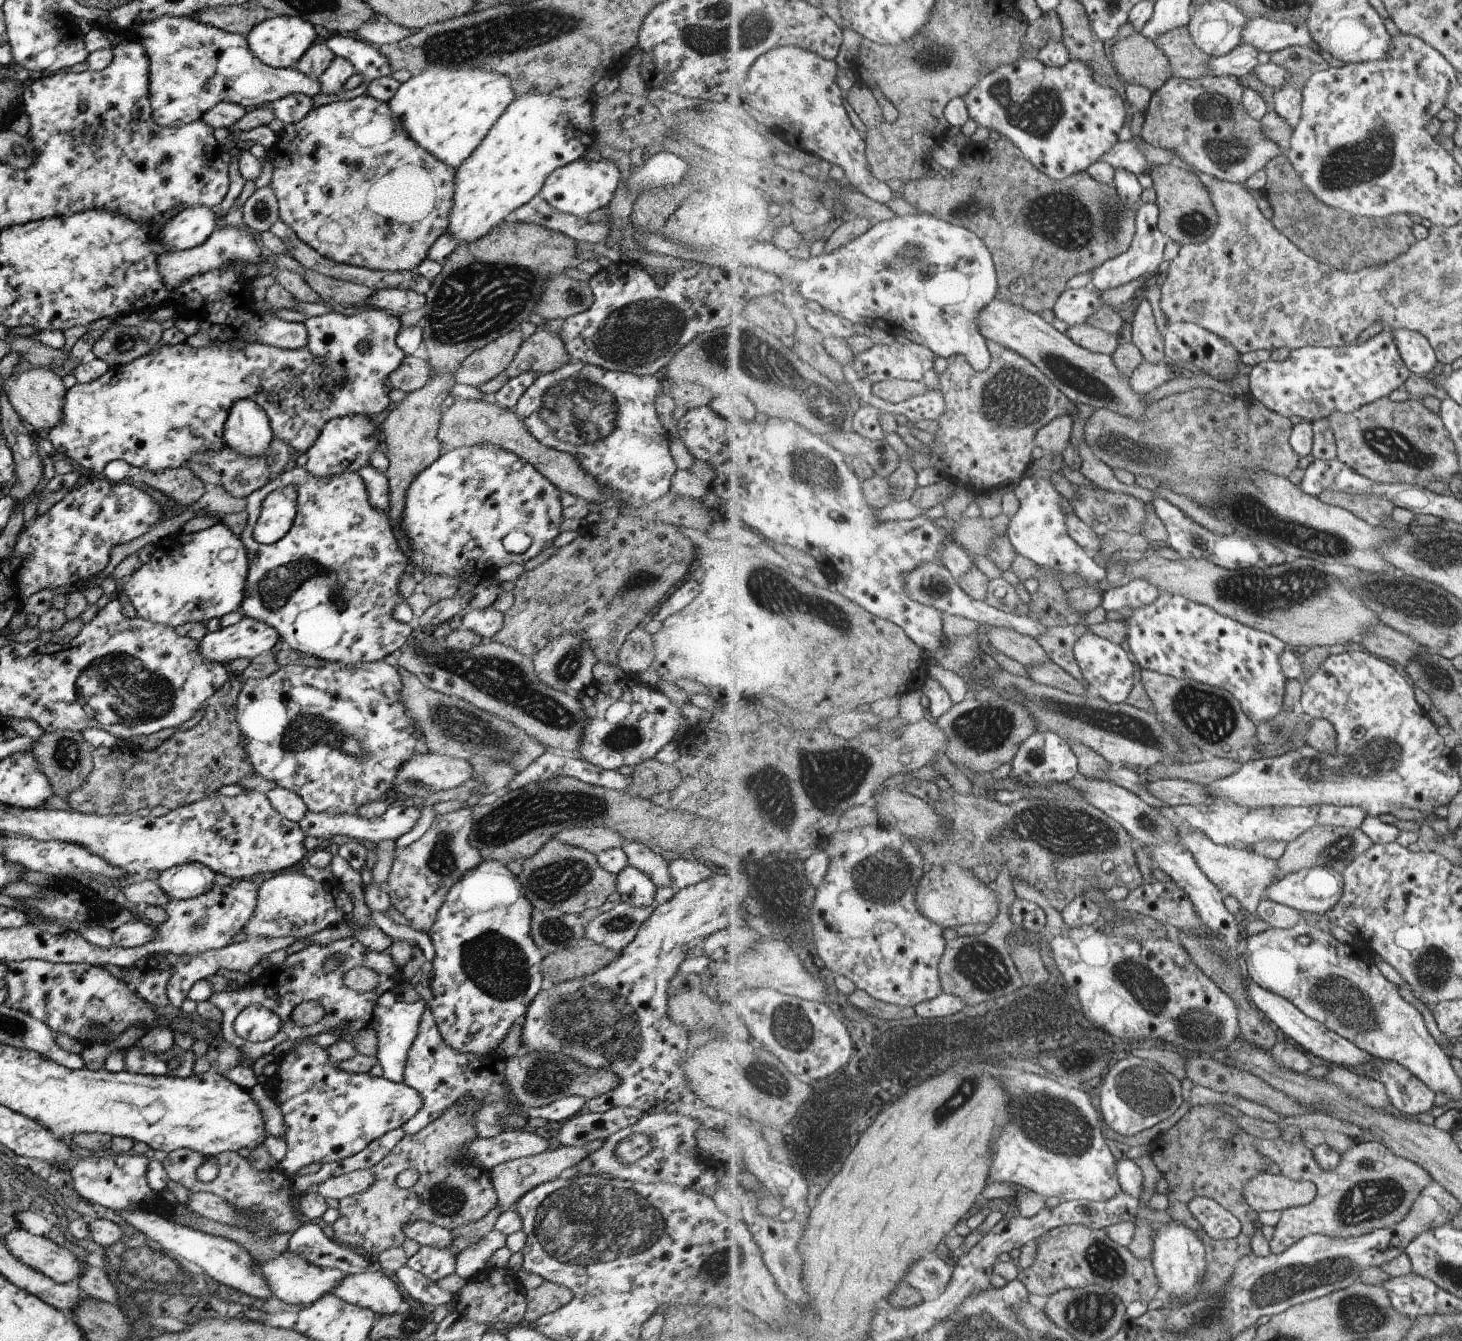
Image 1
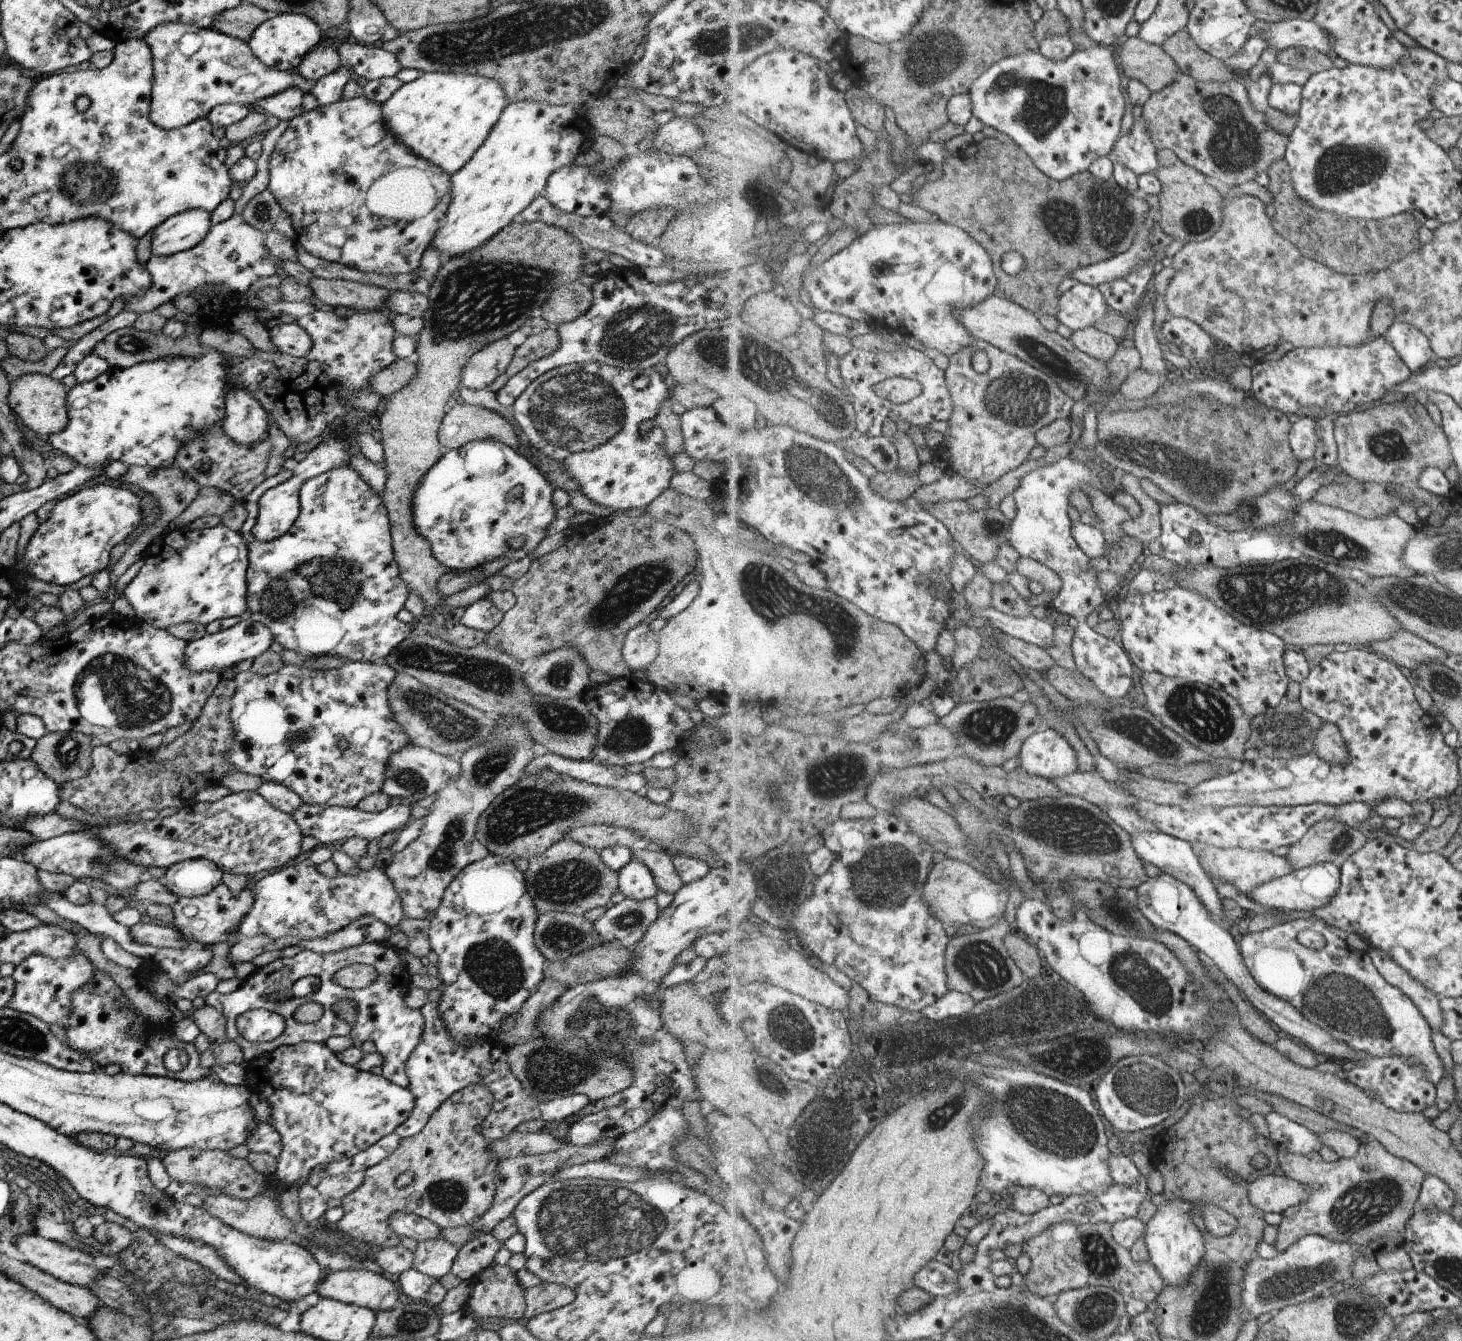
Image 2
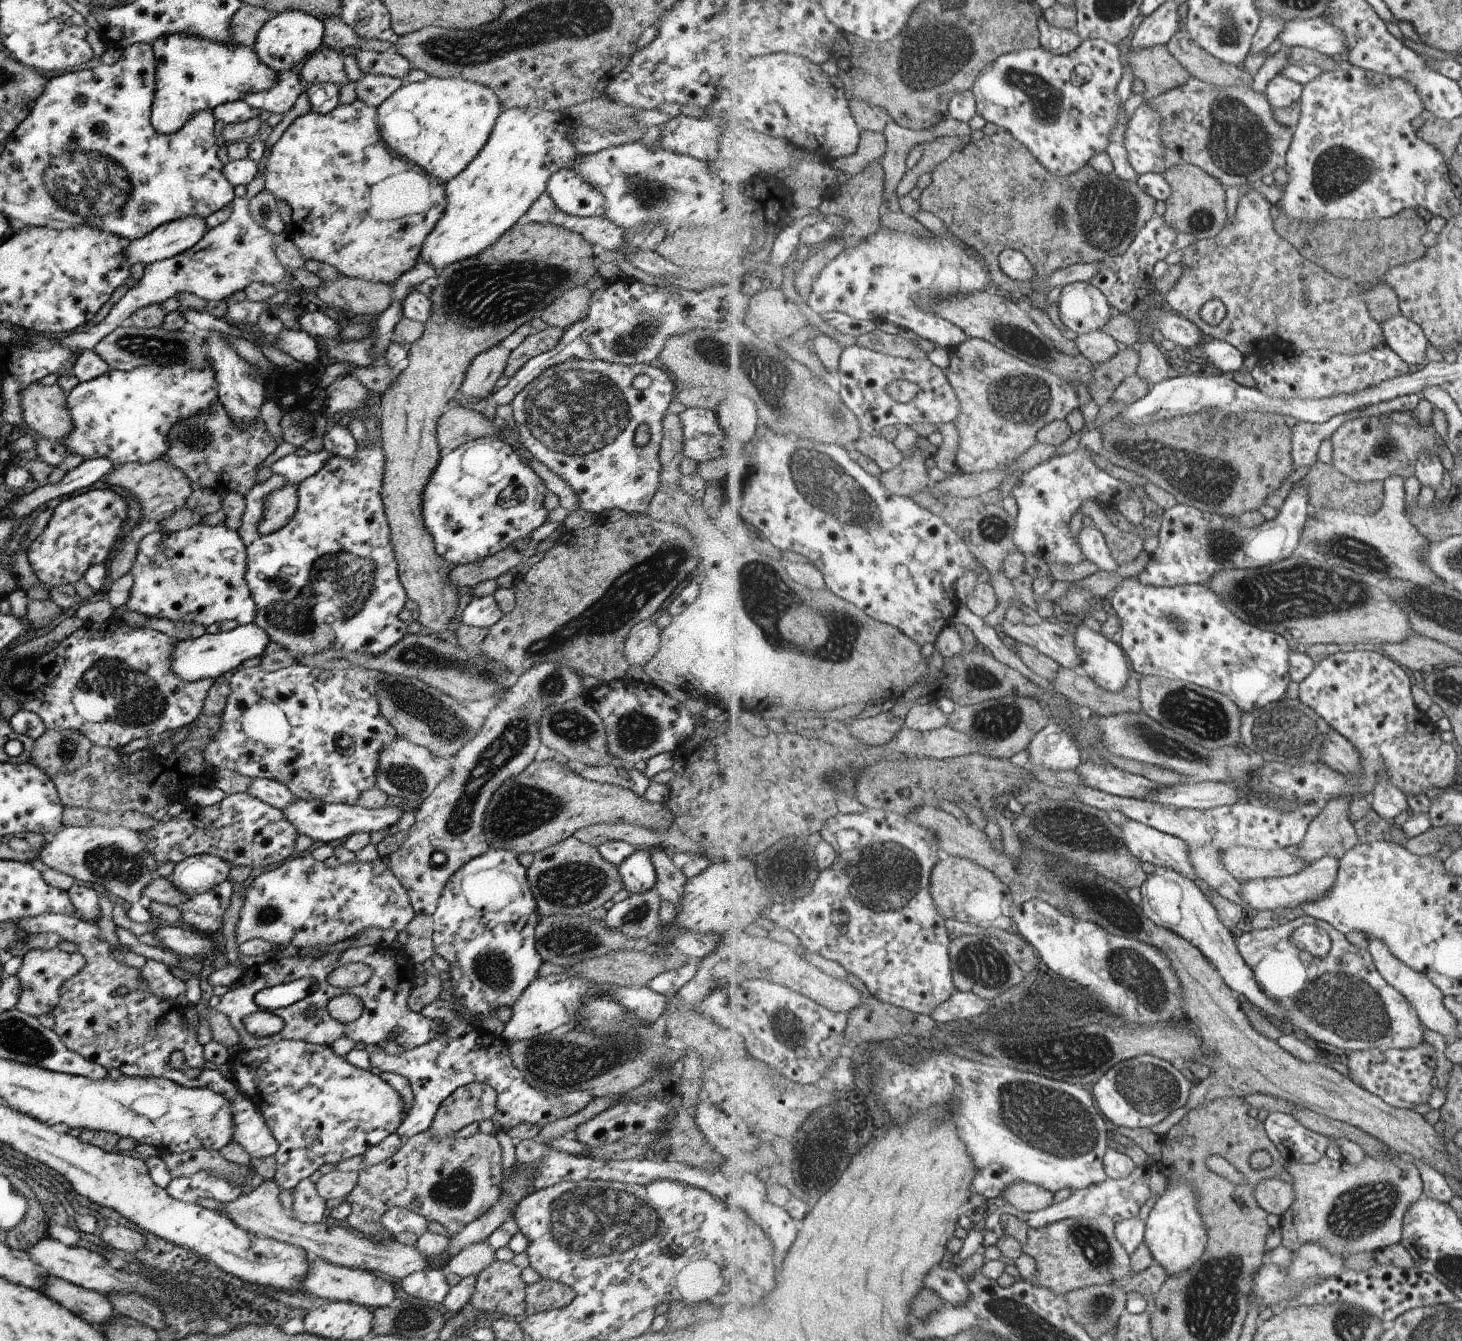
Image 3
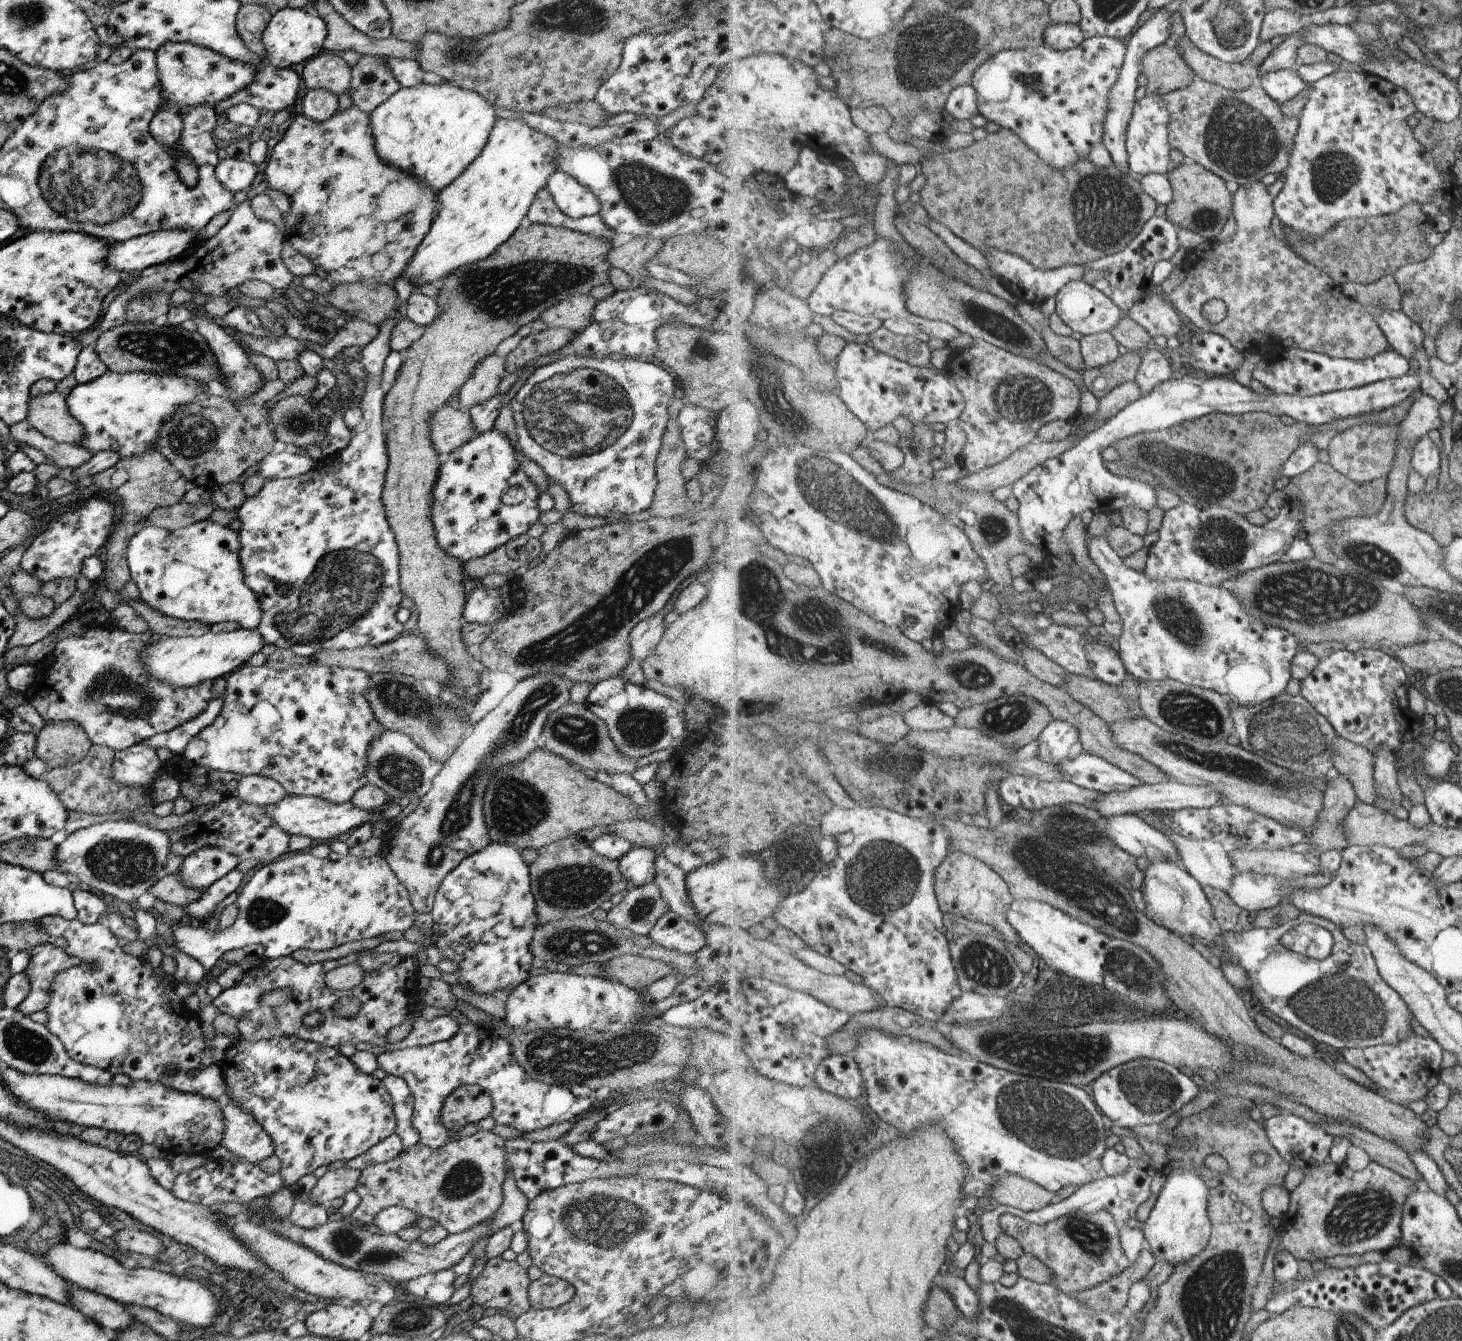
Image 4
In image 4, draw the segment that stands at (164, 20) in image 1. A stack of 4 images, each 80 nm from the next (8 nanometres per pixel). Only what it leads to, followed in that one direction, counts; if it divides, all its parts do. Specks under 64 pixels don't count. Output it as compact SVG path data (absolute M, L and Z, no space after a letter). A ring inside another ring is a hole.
M165 42L161 44L155 54L157 78L161 82L161 96L163 104L157 108L149 122L148 130L157 144L163 144L169 154L173 156L173 172L177 178L191 188L197 184L197 166L179 152L179 138L181 136L181 108L183 106L207 106L213 109L215 104L229 98L231 94L243 90L247 84L253 82L258 66L249 66L239 60L229 60L209 48L201 48L189 42Z

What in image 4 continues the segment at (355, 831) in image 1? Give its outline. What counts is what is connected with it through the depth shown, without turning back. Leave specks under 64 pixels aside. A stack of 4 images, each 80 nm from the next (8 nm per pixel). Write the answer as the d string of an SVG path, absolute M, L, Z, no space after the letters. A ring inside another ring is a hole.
M285 794L279 802L261 806L265 810L265 816L269 816L269 820L273 820L273 824L277 828L281 828L281 832L285 832L287 836L293 834L302 835L311 840L331 840L335 836L350 832L355 828L365 824L365 822L375 823L383 821L377 812L361 811L361 808L355 808L350 802L345 803L329 803L318 797L289 795Z

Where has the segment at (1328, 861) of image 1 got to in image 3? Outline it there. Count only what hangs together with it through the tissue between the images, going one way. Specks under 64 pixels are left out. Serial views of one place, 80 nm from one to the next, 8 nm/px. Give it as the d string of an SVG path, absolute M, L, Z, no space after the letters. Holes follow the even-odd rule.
M1339 797L1338 799L1325 802L1323 812L1311 822L1311 826L1307 828L1305 838L1301 840L1301 844L1297 845L1297 857L1311 863L1325 858L1326 856L1332 856L1341 860L1352 848L1361 844L1358 832L1354 824L1350 821L1348 813L1352 800L1353 797Z

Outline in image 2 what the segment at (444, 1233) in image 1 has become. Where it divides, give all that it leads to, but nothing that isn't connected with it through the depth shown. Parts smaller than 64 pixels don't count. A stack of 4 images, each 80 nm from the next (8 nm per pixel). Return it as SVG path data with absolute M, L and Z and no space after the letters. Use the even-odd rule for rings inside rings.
M394 1212L387 1222L396 1238L407 1237L415 1242L442 1238L440 1228L430 1220L415 1216L413 1213Z

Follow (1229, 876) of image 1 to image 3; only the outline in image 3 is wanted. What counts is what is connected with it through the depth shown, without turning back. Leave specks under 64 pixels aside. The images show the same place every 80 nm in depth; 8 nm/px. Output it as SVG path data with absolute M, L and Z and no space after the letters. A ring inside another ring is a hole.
M1236 846L1224 851L1221 858L1224 867L1233 873L1233 876L1239 880L1239 883L1268 877L1291 876L1299 874L1299 872L1303 872L1307 866L1311 866L1311 862L1307 862L1307 860L1303 860L1294 854L1287 854L1283 849L1268 851L1265 849Z

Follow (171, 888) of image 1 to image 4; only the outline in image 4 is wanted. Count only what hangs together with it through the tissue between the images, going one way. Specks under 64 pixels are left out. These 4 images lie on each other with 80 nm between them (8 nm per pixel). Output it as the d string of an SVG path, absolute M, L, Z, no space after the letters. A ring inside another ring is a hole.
M205 846L187 854L174 875L183 886L202 891L231 872L238 863L237 856L215 846Z

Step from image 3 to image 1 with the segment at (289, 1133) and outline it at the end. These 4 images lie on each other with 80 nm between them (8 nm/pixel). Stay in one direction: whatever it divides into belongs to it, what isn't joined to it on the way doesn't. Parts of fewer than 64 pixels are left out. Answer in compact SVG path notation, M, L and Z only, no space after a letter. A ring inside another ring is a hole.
M309 1041L299 1044L295 1050L277 1057L277 1072L263 1080L262 1086L271 1089L272 1099L280 1108L285 1125L285 1156L278 1169L292 1178L295 1172L311 1162L330 1163L353 1156L372 1140L407 1122L422 1105L419 1093L405 1083L394 1083L385 1077L371 1077L367 1073L346 1073L337 1069L329 1060L324 1048Z

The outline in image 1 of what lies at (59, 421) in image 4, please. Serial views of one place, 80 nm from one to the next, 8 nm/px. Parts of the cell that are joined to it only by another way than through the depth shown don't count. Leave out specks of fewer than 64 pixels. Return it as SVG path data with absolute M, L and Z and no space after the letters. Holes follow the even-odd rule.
M33 367L11 374L2 384L2 392L8 403L23 422L34 428L34 435L44 435L61 418L62 398L66 388L61 383L61 376L46 367Z

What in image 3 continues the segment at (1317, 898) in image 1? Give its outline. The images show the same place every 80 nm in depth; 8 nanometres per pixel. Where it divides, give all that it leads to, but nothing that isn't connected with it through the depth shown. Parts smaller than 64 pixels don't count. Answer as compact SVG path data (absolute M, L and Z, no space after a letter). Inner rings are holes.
M1326 856L1307 866L1299 874L1285 877L1268 877L1263 879L1247 880L1241 882L1239 896L1256 911L1275 910L1281 908L1295 908L1299 904L1305 904L1309 900L1317 900L1325 896L1337 882L1337 872L1339 872L1339 858Z

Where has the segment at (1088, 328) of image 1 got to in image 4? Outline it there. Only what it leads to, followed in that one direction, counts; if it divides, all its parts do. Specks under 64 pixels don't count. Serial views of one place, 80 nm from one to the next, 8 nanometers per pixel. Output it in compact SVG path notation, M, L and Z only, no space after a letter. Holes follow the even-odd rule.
M1110 331L1085 335L1081 340L1085 369L1103 368L1123 354L1123 349Z

